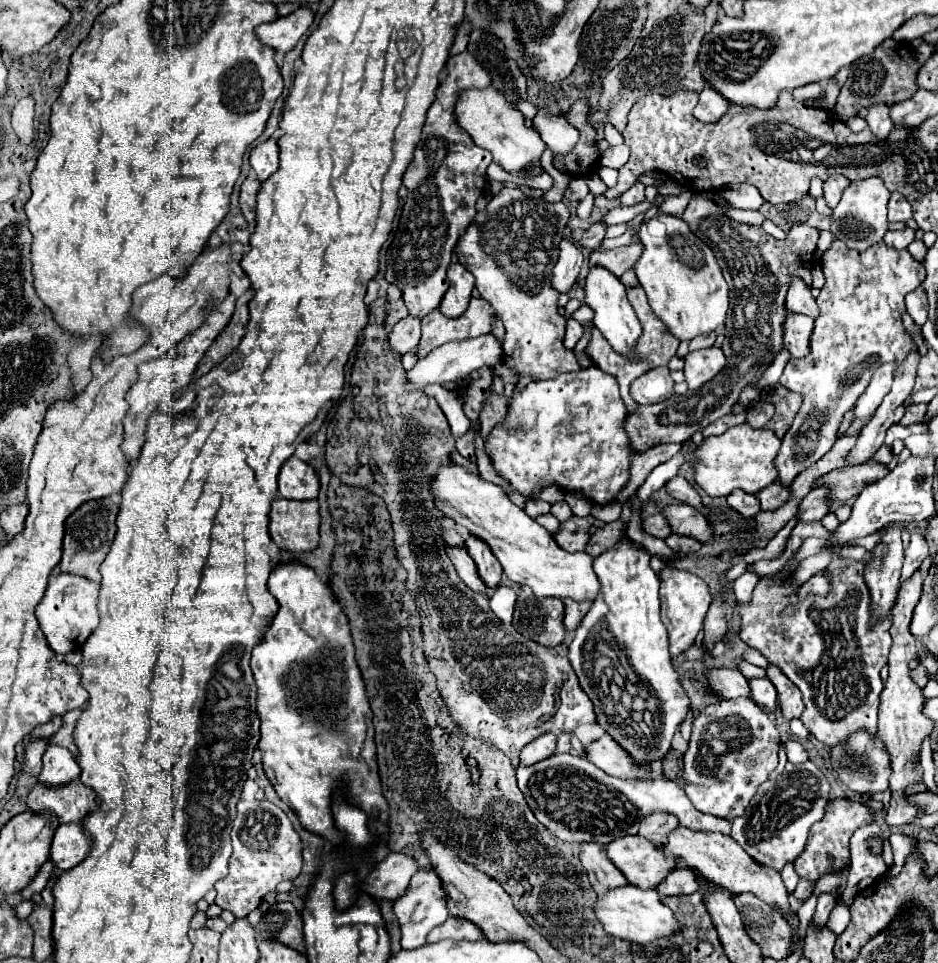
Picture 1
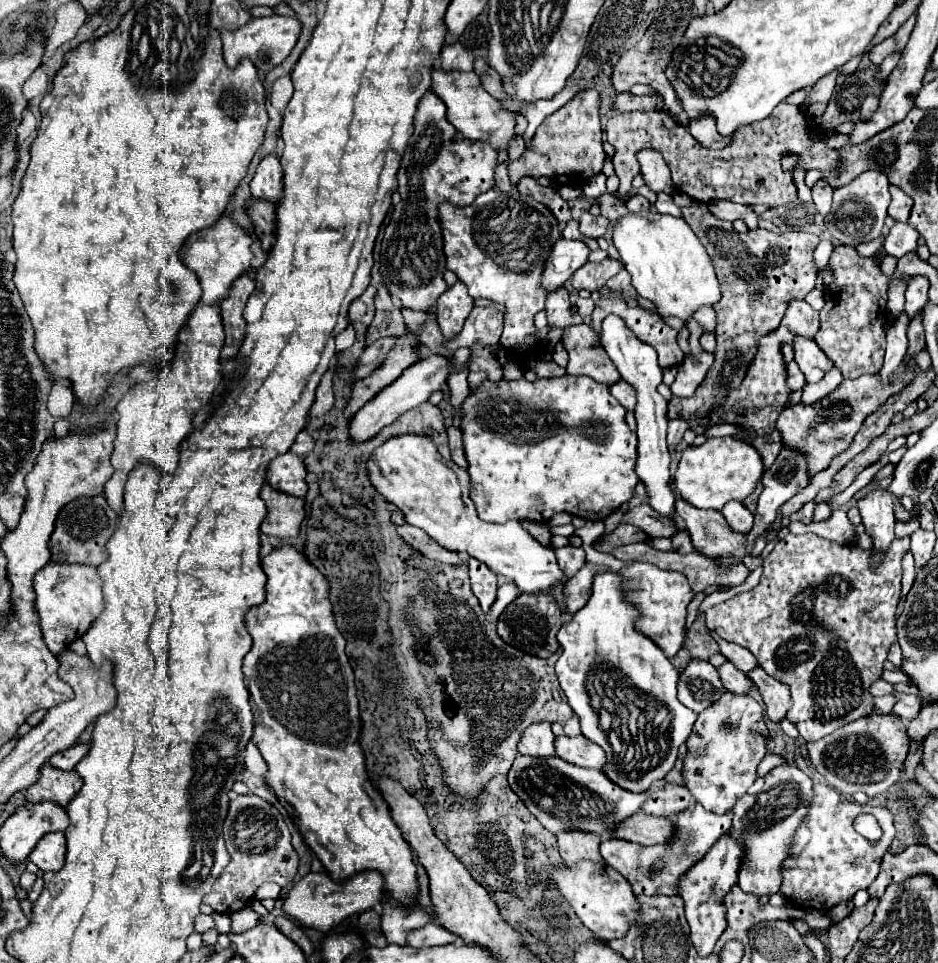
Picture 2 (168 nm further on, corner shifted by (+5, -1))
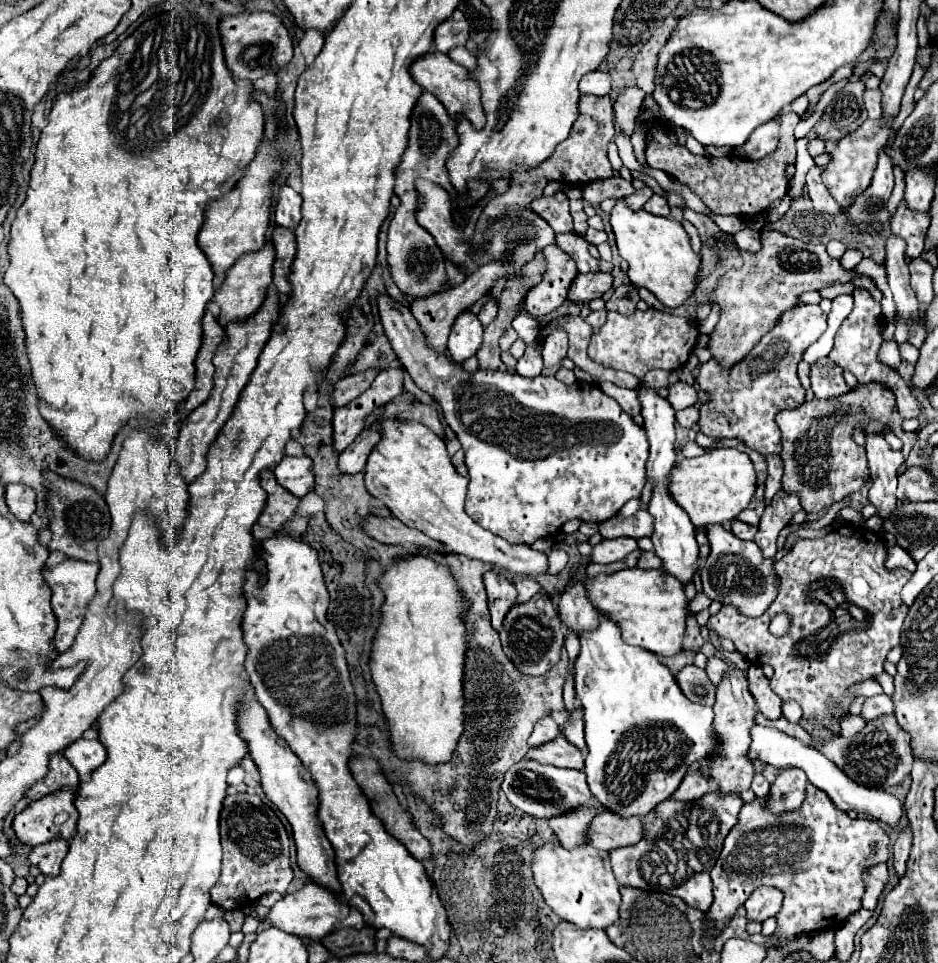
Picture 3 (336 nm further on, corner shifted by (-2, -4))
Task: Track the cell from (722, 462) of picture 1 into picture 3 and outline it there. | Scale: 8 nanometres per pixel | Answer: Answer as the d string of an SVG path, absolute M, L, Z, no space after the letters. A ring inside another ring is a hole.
M714 449L702 457L682 459L672 467L668 477L670 497L688 513L694 527L708 527L714 523L732 521L748 507L756 491L756 473L746 453L736 449Z

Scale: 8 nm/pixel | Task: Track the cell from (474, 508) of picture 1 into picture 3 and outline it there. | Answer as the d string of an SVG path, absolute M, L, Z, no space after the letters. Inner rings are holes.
M382 407L374 409L366 417L364 429L370 429L372 425L380 425L382 437L368 457L364 481L368 493L380 499L392 511L394 517L398 517L404 525L418 529L428 537L444 543L452 553L486 561L530 577L546 573L544 553L534 551L528 545L512 545L502 537L488 533L466 515L464 499L468 479L456 473L446 453L444 439L440 439L422 423L382 417Z

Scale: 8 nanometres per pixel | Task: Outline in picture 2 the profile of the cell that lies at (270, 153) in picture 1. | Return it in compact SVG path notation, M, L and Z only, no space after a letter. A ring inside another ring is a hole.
M273 154L265 156L259 162L257 172L251 180L251 194L275 204L281 198L281 176L283 176L281 164L279 164L277 156L273 156Z

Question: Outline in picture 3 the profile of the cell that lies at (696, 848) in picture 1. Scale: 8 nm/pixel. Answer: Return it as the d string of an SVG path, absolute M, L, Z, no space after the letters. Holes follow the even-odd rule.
M602 811L592 819L592 825L586 833L586 843L602 849L612 851L616 847L634 845L642 837L642 819L630 817L624 821L622 817L616 817L614 813Z

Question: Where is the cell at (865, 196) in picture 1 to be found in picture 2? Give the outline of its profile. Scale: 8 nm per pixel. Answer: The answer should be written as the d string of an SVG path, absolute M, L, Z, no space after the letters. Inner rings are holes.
M867 170L849 184L835 188L831 212L825 216L825 228L837 244L847 244L851 248L857 248L859 244L881 236L889 202L891 202L889 182L885 174L881 174L879 170Z

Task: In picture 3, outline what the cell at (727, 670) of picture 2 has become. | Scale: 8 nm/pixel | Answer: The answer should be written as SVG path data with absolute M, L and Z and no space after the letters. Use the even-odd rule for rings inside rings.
M708 657L708 663L706 663L704 671L706 671L706 675L710 677L710 681L712 681L714 685L718 685L718 683L720 683L720 677L724 675L724 669L726 669L726 667L728 667L726 661L722 661L722 659L718 659L718 657Z

